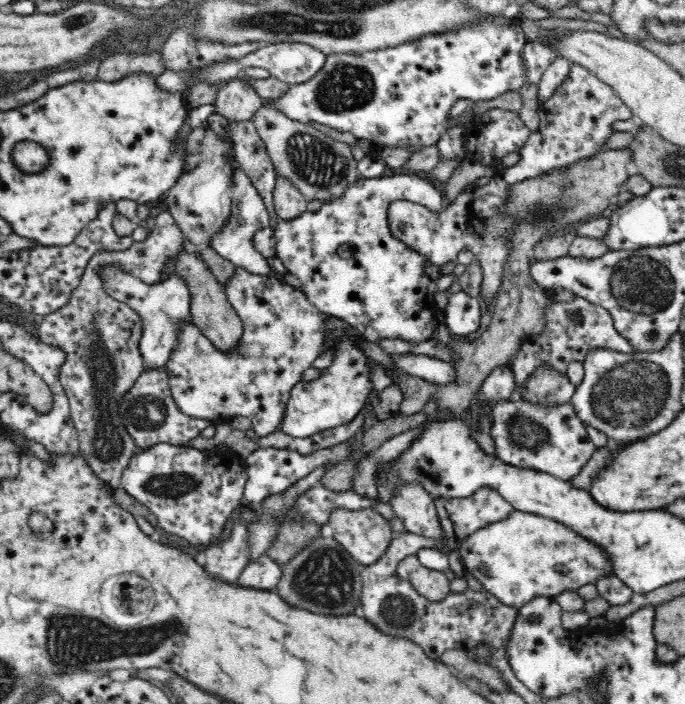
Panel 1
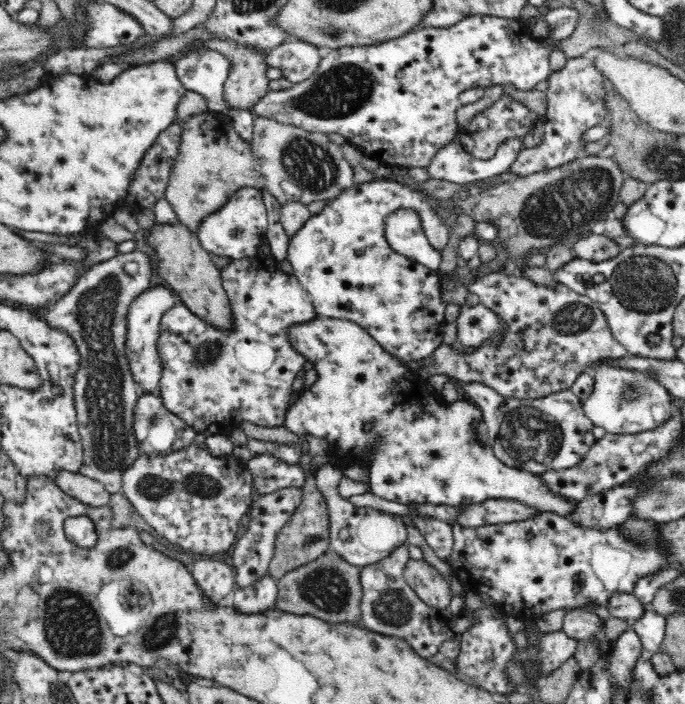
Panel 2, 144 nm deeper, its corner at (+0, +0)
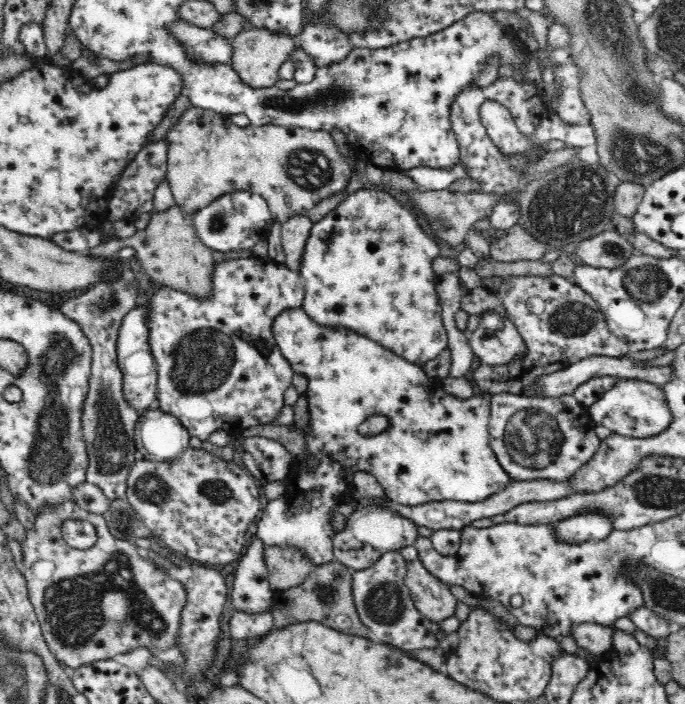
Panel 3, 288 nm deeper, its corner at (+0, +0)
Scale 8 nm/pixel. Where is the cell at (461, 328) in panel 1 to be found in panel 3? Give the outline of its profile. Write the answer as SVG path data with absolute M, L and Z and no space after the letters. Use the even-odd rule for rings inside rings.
M496 312L482 320L480 328L472 334L468 342L476 358L492 368L508 366L528 356L528 346L524 344L518 328L512 324L510 318L502 320Z

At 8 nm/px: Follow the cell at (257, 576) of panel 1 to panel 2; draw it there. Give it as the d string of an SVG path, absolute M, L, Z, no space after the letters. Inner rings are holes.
M266 574L260 582L256 582L250 588L236 588L228 604L240 616L264 616L274 610L278 594L278 582L270 574Z

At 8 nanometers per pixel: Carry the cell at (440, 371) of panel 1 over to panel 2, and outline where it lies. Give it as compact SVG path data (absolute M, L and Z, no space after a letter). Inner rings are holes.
M478 382L466 384L464 390L482 410L488 430L488 444L508 468L524 470L534 476L542 476L544 472L564 472L580 464L584 456L588 456L588 450L596 444L596 426L584 414L582 400L572 390L554 392L538 400L506 398Z

